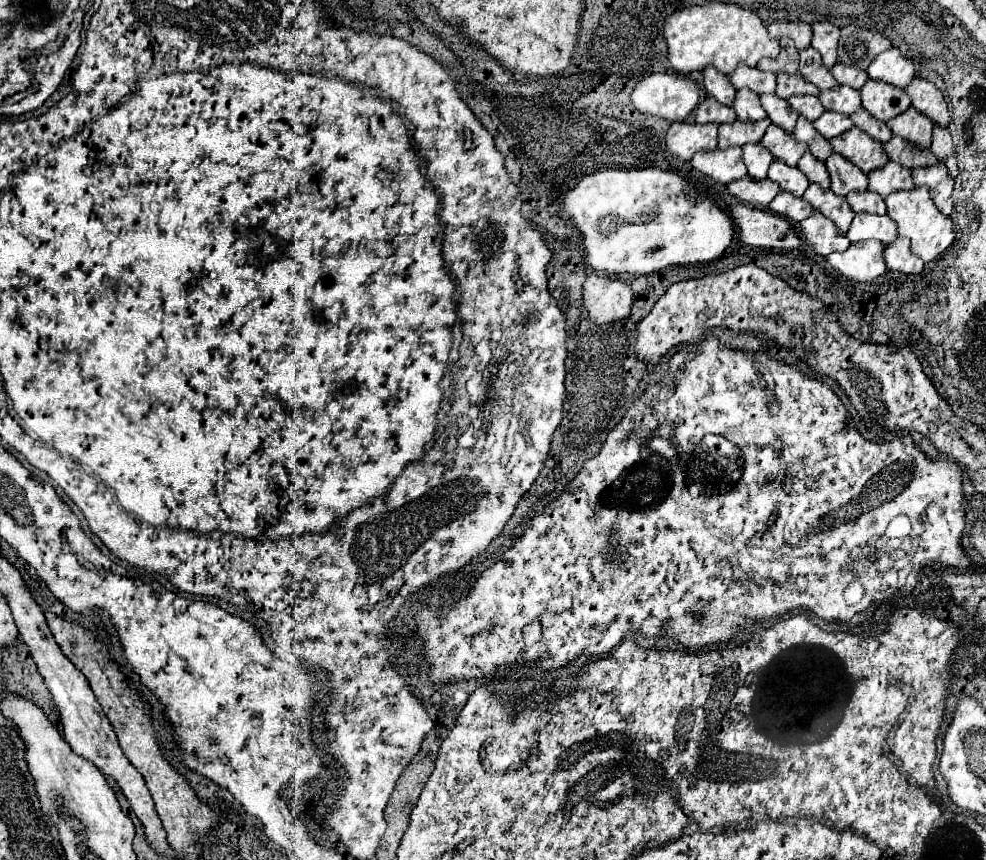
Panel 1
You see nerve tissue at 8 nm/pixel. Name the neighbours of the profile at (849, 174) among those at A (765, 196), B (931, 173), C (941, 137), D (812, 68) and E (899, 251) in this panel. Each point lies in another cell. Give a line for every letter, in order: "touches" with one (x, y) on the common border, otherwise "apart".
A: apart
B: apart
C: apart
D: apart
E: apart

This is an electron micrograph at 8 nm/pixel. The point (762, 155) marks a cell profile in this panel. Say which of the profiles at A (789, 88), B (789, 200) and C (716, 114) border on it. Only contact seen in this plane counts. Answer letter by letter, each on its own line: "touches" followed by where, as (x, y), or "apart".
A: apart
B: apart
C: apart

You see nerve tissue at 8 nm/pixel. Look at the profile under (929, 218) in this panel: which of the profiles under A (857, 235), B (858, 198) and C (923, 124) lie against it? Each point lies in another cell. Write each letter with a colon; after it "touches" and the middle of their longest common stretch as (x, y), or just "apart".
A: touches (894, 221)
B: touches (885, 205)
C: apart

